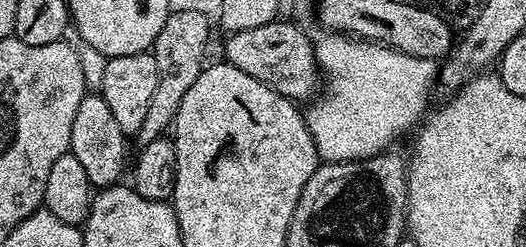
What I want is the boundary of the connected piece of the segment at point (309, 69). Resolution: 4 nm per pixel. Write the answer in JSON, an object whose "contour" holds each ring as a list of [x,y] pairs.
{"contour":[[[268,22],[263,28],[251,28],[247,32],[235,32],[224,39],[224,61],[255,76],[267,88],[292,98],[298,104],[305,104],[318,93],[323,82],[323,75],[317,65],[317,52],[312,37],[308,38],[293,22]]]}

